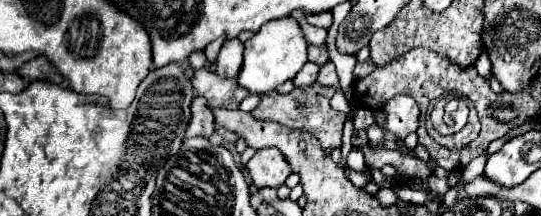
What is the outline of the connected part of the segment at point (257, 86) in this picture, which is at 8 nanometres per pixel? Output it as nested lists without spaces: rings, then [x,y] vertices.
[[[281,17],[277,21],[267,21],[249,41],[245,41],[245,55],[243,55],[241,71],[237,75],[237,83],[241,85],[241,89],[247,89],[251,95],[265,95],[265,93],[275,91],[287,79],[293,79],[299,73],[299,69],[305,65],[305,61],[307,61],[307,43],[305,43],[305,37],[297,21],[293,17]]]

